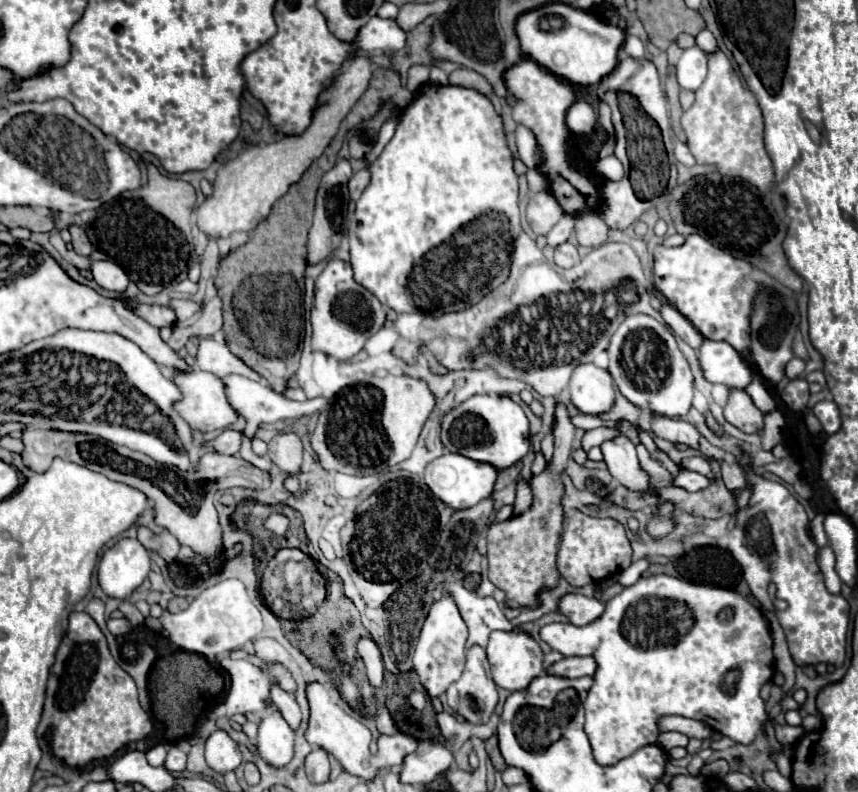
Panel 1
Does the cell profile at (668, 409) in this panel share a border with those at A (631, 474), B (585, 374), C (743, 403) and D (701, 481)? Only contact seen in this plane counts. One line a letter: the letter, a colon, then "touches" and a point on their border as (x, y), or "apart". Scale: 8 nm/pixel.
A: apart
B: touches (613, 381)
C: apart
D: apart

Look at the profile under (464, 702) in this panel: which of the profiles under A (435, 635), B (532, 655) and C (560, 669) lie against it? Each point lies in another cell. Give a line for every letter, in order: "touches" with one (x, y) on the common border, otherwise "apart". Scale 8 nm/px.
A: touches (461, 673)
B: touches (489, 670)
C: apart

